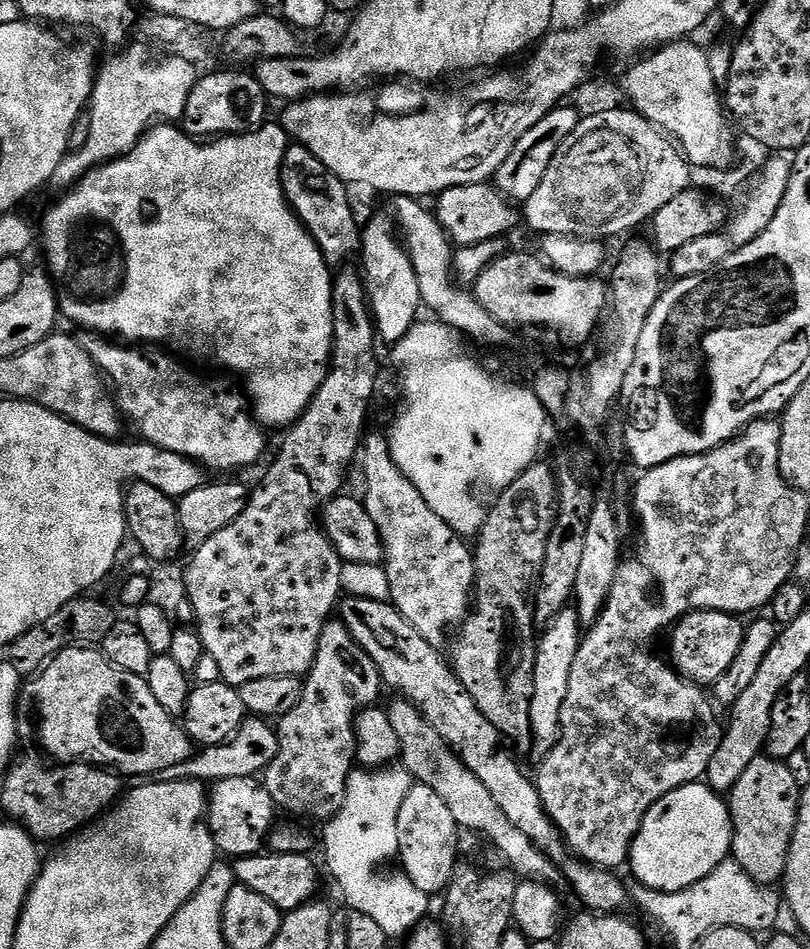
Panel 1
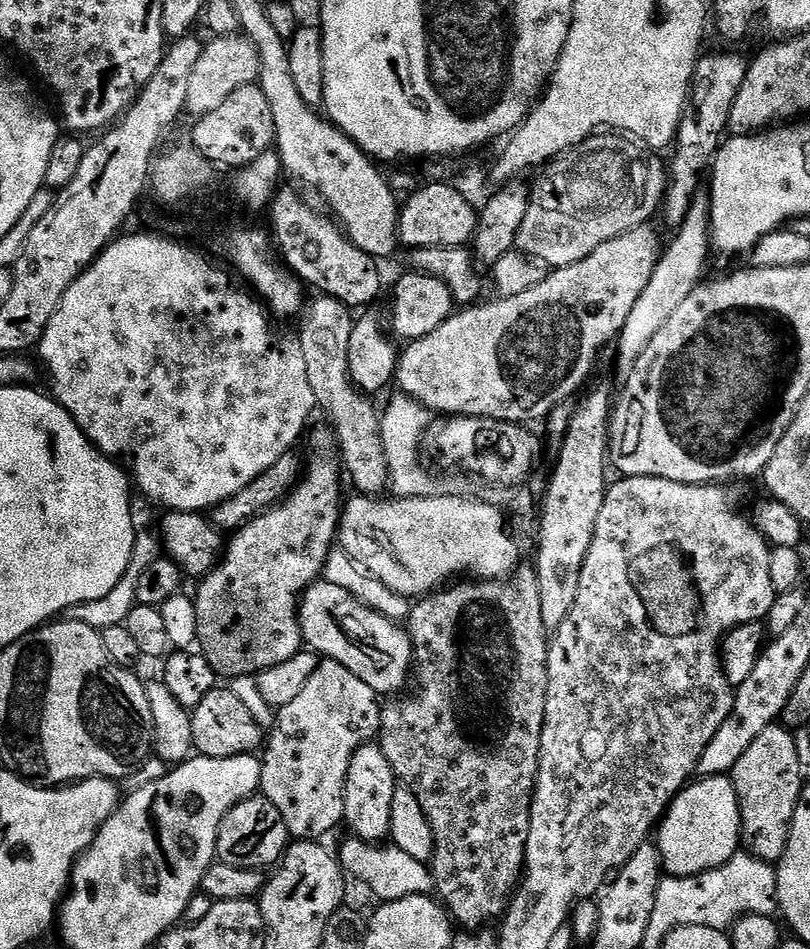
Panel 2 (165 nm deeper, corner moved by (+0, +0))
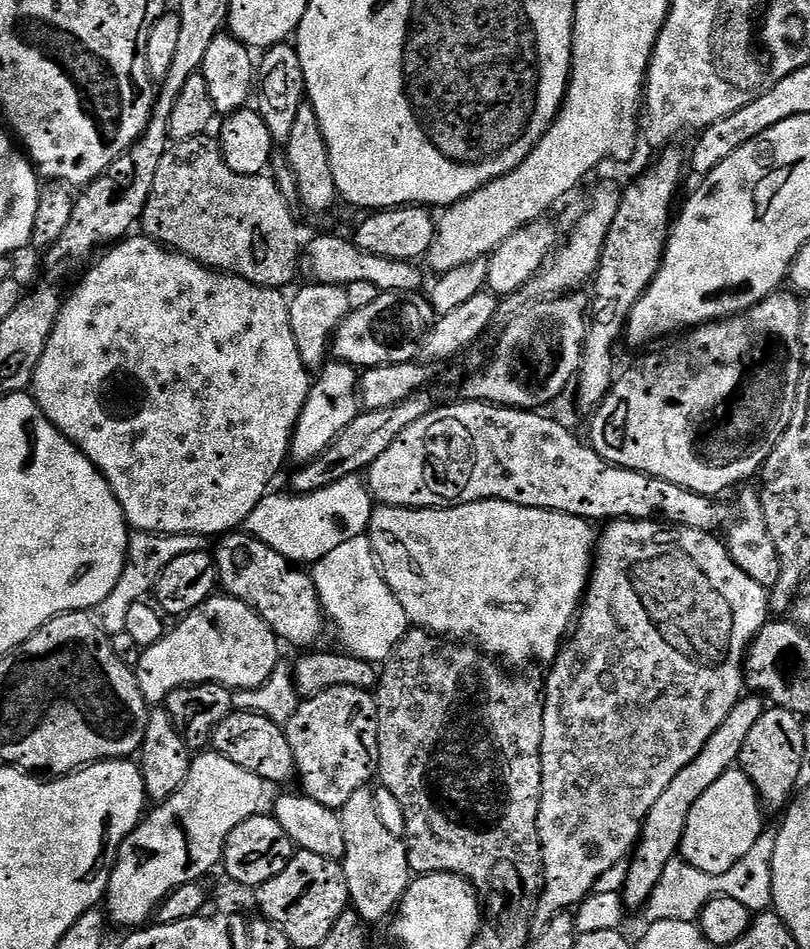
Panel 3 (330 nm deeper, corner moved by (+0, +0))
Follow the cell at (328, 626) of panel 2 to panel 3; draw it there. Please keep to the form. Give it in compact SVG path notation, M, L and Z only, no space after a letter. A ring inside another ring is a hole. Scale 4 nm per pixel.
M233 530L219 537L214 559L219 587L227 595L246 602L246 606L254 609L285 645L297 644L304 648L300 650L308 650L315 645L312 643L324 632L326 617L311 575L303 567L243 530Z

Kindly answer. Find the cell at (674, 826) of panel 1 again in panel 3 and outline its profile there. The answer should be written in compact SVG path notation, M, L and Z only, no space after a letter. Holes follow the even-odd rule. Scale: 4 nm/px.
M729 770L694 802L694 810L686 818L679 855L690 866L706 874L726 874L758 842L764 820L760 817L760 795L754 790L750 778L739 770Z

